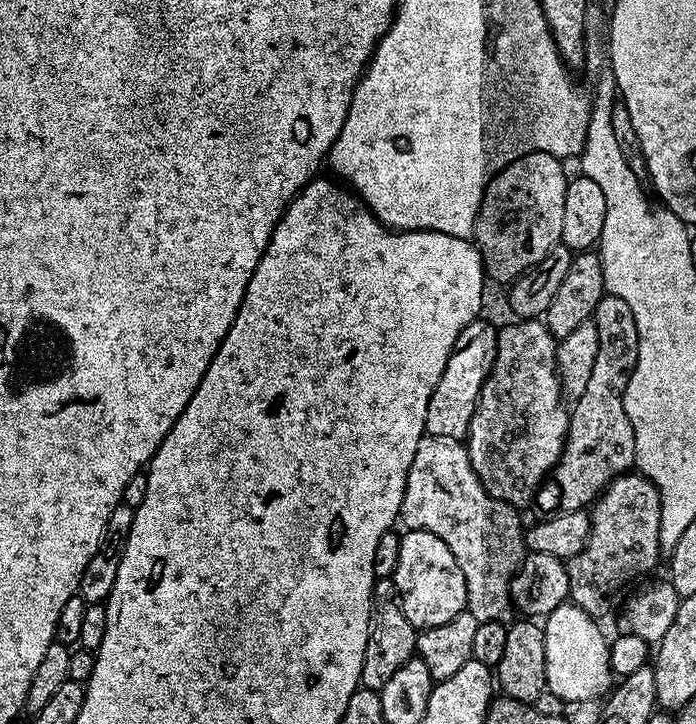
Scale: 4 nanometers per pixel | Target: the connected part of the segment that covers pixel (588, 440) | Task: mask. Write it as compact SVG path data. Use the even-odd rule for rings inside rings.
M605 295L602 302L594 310L591 320L598 330L598 362L594 362L594 370L590 374L590 382L582 398L571 405L568 419L568 441L564 443L564 452L552 469L547 480L536 490L534 508L540 514L557 514L587 509L589 505L600 499L604 491L620 476L625 475L635 465L636 443L634 442L634 426L630 426L630 418L626 418L624 391L630 382L630 374L638 358L638 326L634 322L634 314L630 306L622 302L622 298Z

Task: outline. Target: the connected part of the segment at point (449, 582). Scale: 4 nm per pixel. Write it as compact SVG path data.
M408 530L400 536L398 566L390 579L396 583L402 614L406 614L418 630L442 626L442 622L458 618L458 614L468 607L466 578L462 578L462 570L458 570L454 554L450 554L442 538L434 538L434 534L426 530Z

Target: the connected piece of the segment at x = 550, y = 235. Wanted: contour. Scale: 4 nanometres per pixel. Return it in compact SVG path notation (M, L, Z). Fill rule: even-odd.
M531 152L514 161L510 166L502 169L497 176L488 183L488 190L482 198L480 214L476 218L474 243L480 249L480 256L484 260L484 275L489 281L497 280L503 286L511 285L512 281L528 272L555 244L560 243L562 226L560 216L566 206L566 190L569 177L560 176L561 161L554 160L550 154Z

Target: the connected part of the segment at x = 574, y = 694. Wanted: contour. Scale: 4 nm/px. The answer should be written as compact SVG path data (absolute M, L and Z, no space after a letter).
M565 602L557 606L553 612L549 613L547 616L543 617L542 627L545 634L545 682L547 684L547 691L558 694L558 698L562 698L565 705L572 706L572 704L584 704L587 700L599 701L601 697L605 695L613 687L614 677L612 674L612 667L610 666L610 650L608 645L610 643L609 637L604 637L604 632L599 628L597 617L586 614L586 610L582 610L576 604L571 602Z

